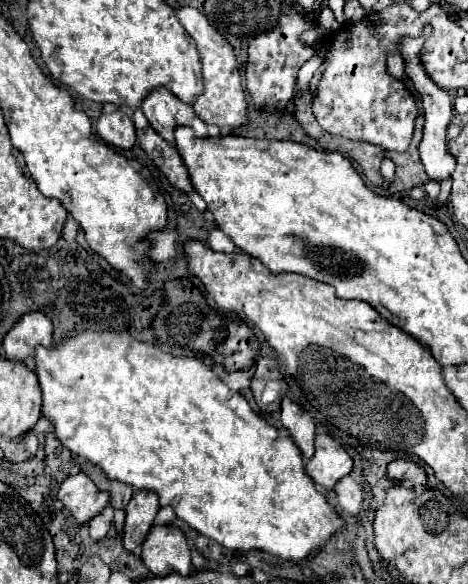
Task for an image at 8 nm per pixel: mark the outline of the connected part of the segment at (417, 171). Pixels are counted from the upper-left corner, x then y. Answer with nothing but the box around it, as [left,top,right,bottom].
[385,116,427,194]

